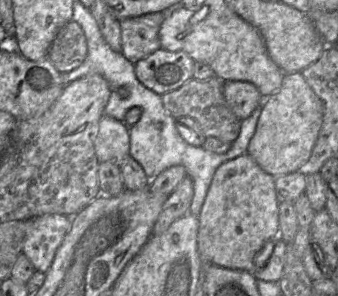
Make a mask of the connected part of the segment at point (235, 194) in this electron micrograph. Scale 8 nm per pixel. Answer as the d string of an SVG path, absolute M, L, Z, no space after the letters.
M247 153L224 162L213 176L198 219L197 246L203 261L228 269L253 272L256 254L267 241L280 233L275 178L262 170Z

